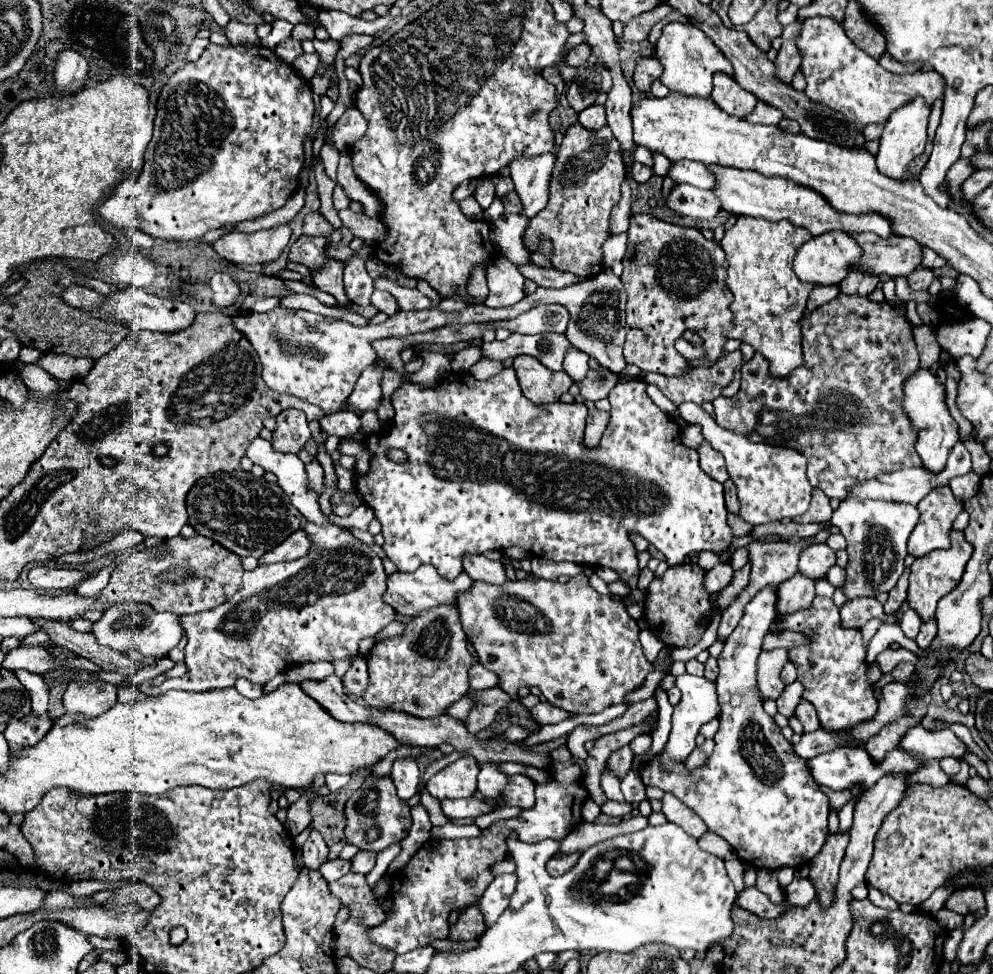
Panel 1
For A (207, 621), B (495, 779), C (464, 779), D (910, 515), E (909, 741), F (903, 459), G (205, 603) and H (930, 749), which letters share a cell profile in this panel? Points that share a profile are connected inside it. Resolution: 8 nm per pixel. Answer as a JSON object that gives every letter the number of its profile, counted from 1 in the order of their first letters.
{"A":1,"B":2,"C":3,"D":4,"E":5,"F":6,"G":7,"H":5}

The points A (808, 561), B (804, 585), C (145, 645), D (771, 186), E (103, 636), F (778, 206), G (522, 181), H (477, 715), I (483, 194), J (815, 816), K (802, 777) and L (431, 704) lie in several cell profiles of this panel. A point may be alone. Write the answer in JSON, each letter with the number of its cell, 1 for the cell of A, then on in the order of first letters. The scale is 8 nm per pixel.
{"A":1,"B":2,"C":3,"D":4,"E":3,"F":4,"G":5,"H":6,"I":7,"J":8,"K":8,"L":9}

